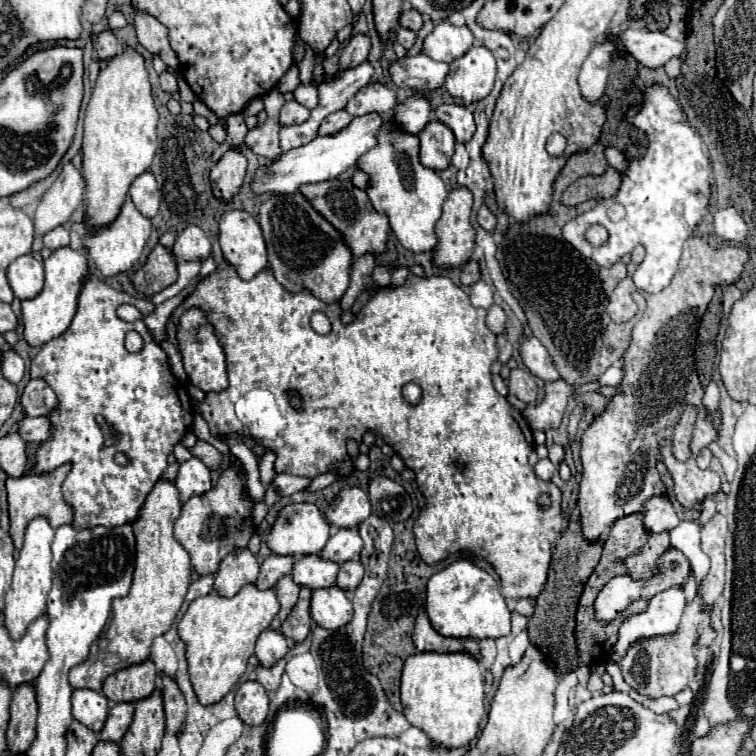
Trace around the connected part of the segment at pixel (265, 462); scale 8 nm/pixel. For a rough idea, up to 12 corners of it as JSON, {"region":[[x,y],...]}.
{"region":[[275,453],[259,455],[259,479],[269,485],[277,475],[273,471]]}

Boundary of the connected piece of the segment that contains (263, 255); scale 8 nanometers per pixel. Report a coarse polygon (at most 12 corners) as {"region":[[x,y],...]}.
{"region":[[255,215],[219,219],[219,243],[241,279],[267,267]]}

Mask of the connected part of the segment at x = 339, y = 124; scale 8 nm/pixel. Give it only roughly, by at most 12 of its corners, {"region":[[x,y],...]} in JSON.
{"region":[[335,111],[321,123],[319,135],[333,135],[347,127],[353,115]]}

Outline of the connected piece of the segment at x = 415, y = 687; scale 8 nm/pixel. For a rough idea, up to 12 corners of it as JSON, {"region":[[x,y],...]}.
{"region":[[467,653],[405,659],[401,703],[433,749],[469,745],[483,675]]}

